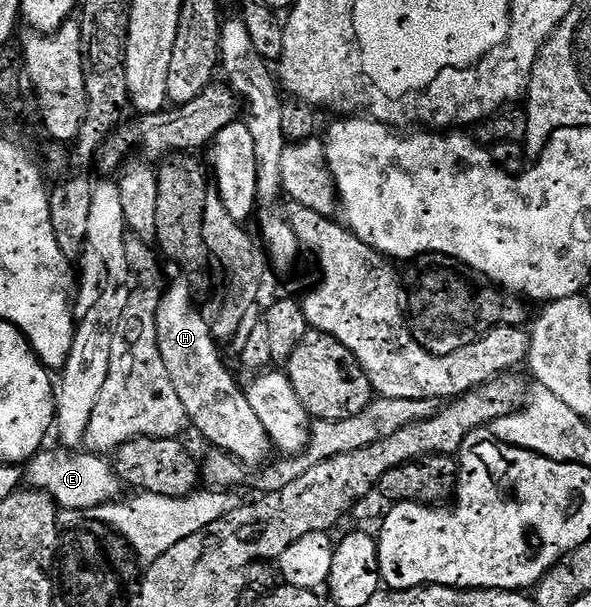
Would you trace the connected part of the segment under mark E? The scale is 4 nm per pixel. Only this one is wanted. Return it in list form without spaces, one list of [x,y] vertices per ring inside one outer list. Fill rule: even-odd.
[[[44,448],[26,463],[25,482],[32,490],[48,494],[56,507],[69,509],[92,509],[120,497],[121,483],[114,465],[106,457],[90,452],[72,452],[66,448]]]

